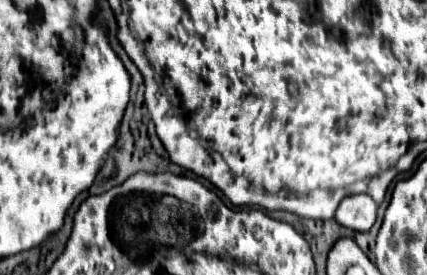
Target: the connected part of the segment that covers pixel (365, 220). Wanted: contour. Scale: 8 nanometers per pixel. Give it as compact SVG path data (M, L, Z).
M348 195L336 211L336 221L354 231L370 231L376 221L376 209L378 205L370 195Z

